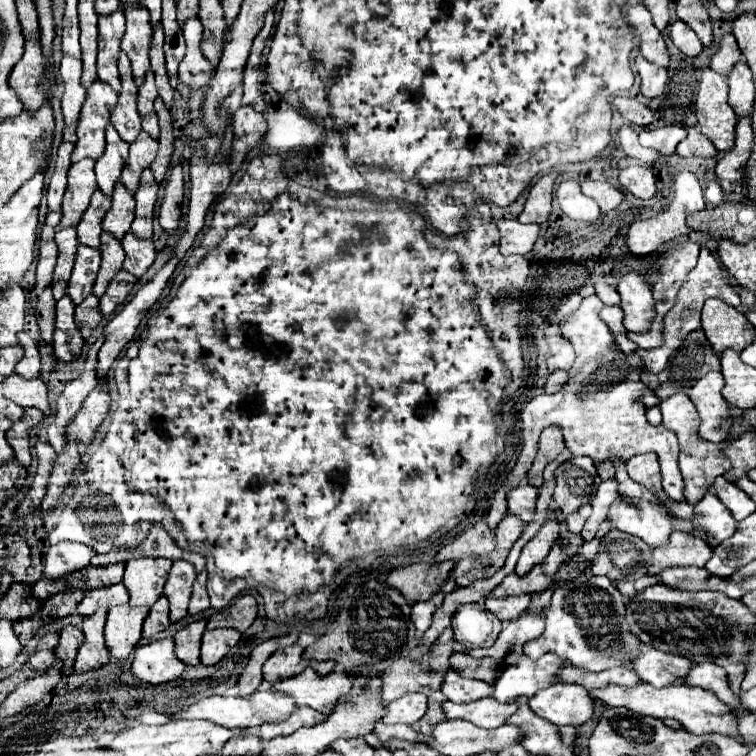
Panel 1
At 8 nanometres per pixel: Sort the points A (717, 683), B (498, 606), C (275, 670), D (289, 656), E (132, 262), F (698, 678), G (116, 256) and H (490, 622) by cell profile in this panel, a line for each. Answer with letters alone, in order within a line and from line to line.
A F
B
C D
E
G
H

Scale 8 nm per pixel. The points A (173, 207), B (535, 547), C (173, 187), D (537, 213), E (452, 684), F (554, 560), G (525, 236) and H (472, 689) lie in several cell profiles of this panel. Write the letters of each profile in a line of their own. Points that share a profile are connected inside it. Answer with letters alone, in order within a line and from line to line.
A C
B
D
E H
F
G

